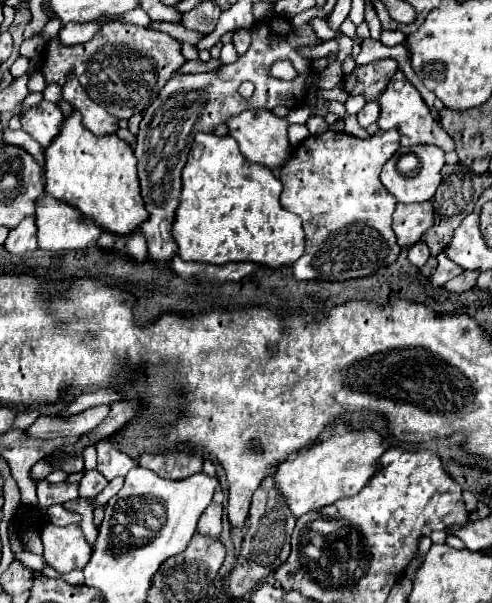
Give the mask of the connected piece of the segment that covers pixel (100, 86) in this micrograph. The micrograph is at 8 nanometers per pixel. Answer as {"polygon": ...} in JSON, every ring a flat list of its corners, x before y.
{"polygon":[[106,22,100,32,86,44,64,46,58,38,50,40,44,48,44,64,42,74,46,82,64,84,66,74,74,70,82,88,90,94,90,98,106,108,108,114,118,120,140,114,148,108,148,104,156,98,156,92,186,64,182,56,182,46,178,40,164,32,154,32,134,24,122,22]]}

